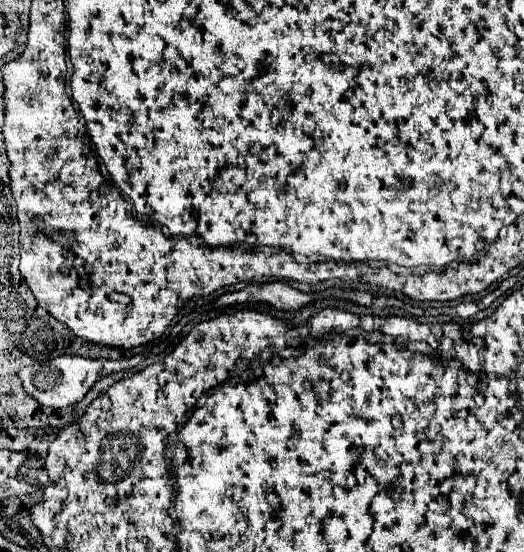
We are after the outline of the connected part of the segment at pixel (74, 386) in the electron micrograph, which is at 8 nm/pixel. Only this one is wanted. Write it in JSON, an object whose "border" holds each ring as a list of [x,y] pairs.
{"border":[[[58,356],[50,360],[46,366],[28,366],[18,372],[18,378],[24,386],[24,390],[42,406],[52,406],[52,408],[66,408],[72,406],[74,402],[82,400],[84,394],[92,388],[92,384],[108,374],[118,370],[114,362],[110,360],[90,360],[90,358],[80,358],[80,356]]]}

